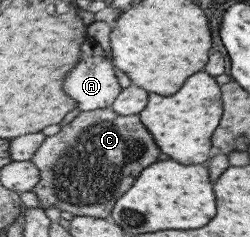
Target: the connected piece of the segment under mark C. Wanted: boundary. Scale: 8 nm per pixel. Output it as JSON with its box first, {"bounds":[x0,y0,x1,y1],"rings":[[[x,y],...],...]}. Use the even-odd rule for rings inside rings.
{"bounds":[30,108,160,219],"rings":[[[113,108],[80,112],[57,135],[46,137],[30,159],[39,170],[39,183],[32,189],[40,207],[57,207],[74,217],[105,219],[115,202],[139,173],[157,161],[160,151],[151,133],[143,126],[140,115],[117,115]]]}

